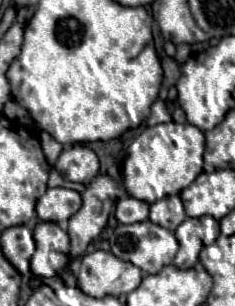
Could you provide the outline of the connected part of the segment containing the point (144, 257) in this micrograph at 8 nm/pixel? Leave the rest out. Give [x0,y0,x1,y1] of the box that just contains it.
[110,221,178,275]

